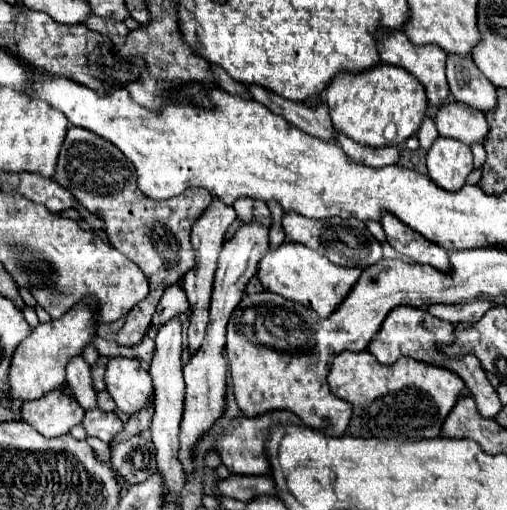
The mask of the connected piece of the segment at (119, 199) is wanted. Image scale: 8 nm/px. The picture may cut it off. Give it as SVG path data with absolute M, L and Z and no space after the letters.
M82 127L68 129L54 179L64 185L88 211L104 219L110 245L134 261L150 281L148 297L132 307L132 313L128 313L128 319L116 337L120 345L134 345L148 333L162 293L182 281L182 277L198 265L198 257L190 245L196 193L194 189L186 189L186 193L160 203L148 199L138 189L134 167L126 155L104 137Z

